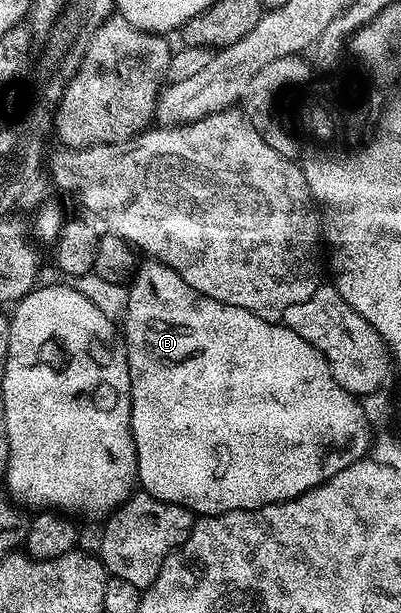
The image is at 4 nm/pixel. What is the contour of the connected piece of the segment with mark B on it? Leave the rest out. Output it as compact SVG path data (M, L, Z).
M154 259L138 262L127 294L129 307L121 322L121 333L127 346L131 380L131 434L135 440L139 464L138 484L142 492L148 493L150 497L185 507L193 515L212 517L238 509L260 509L266 505L292 501L302 493L325 483L355 461L362 461L368 456L373 442L370 421L372 418L363 409L362 400L356 394L345 391L345 387L341 387L341 383L333 379L333 371L321 351L305 343L301 335L297 335L282 323L266 321L245 309L233 309L224 307L220 301L208 301L205 295L191 292L189 286L184 285L169 266Z

